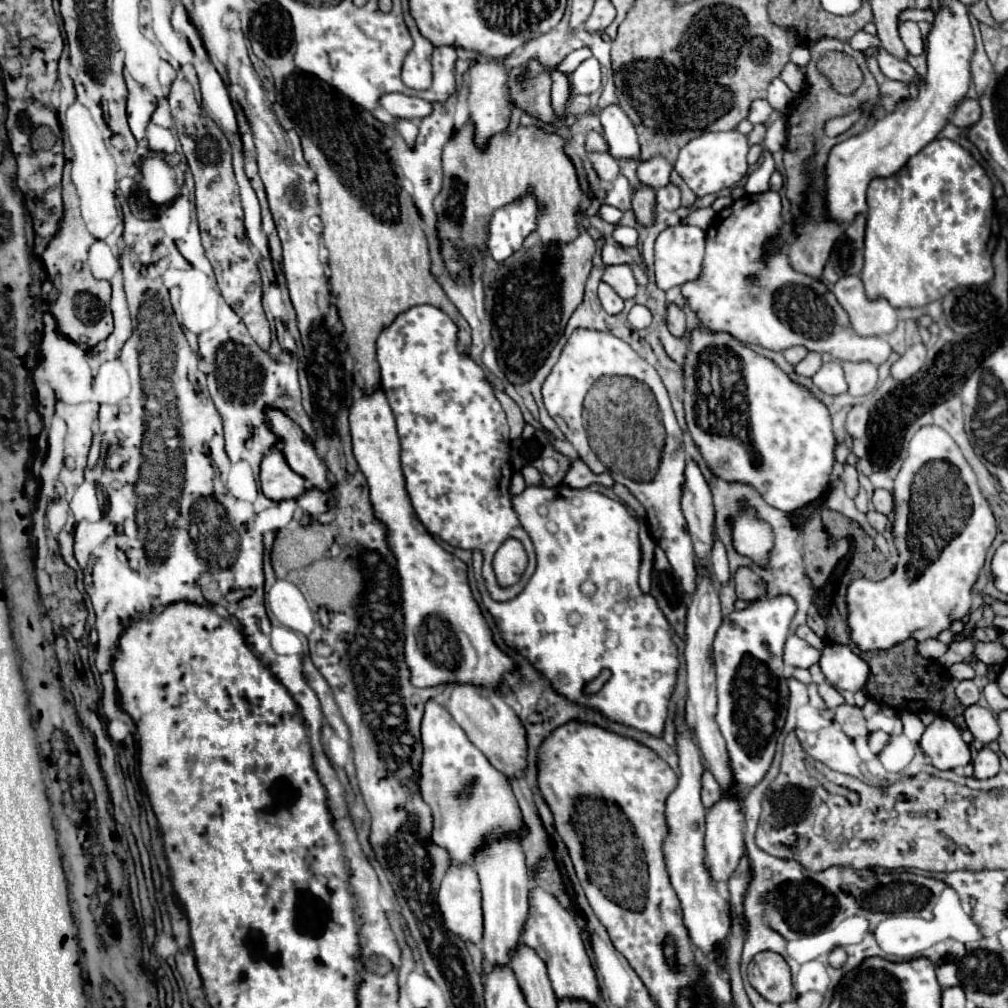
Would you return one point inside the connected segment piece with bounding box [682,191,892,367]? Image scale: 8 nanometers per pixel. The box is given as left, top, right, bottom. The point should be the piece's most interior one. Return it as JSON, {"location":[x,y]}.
{"location":[781,307]}

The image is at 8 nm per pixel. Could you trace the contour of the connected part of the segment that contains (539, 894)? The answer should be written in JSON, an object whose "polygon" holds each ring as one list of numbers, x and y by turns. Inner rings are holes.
{"polygon":[[534,887,530,893,530,915,526,921,526,929,522,933,522,941,532,947,540,959,546,963,548,977,552,981,552,989,558,999,584,999,598,1007,600,999,600,983,596,971,586,955,580,927,574,917,542,887]]}

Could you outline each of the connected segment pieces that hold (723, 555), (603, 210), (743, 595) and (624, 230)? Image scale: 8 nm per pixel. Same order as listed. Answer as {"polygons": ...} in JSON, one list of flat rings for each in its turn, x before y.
{"polygons":[[[716,539,714,547,712,547,712,565,714,565,714,575,716,575,716,581,720,585,726,585,730,581,730,570,727,559,727,552,724,549,724,545]],[[602,205,602,207,598,209,598,217,600,217,602,221,606,221,606,223,616,225,616,223,622,219,622,211,616,209,616,207,610,207,610,205]],[[738,569,734,575,736,581,736,593,738,599,744,601,756,601,766,597,766,583,760,579,752,569]],[[616,225,612,237,614,237,614,241,620,243,622,247,634,247,634,245,636,245,636,239,638,239,638,233,636,233,634,227,622,227,622,225]]]}

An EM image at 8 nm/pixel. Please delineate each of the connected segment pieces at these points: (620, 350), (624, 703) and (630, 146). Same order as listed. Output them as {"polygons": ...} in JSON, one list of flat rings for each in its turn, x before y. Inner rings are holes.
{"polygons":[[[576,329,572,333,572,337,568,339,568,343,560,355,560,361,556,363,556,367,552,369,552,373,548,375,548,379,544,381,544,387,542,387,544,405,550,413,550,417,556,421,556,425,566,435,566,439,574,445,580,459,596,475,604,473,606,467,600,463,596,453,590,449,588,435,586,435,586,429,582,423,582,409,584,409,582,403,584,403,584,397,590,391,590,387,594,385,594,381,600,379,602,375,628,375,628,377,640,379,640,381,660,381,660,375,656,373,656,369,650,363,646,363,642,357,638,357,634,353,634,349,628,343,624,343,622,339,614,337,612,333]],[[558,485,554,489,548,487,526,487,520,495,512,497,512,507,520,519,520,525,530,535,538,567,532,579,526,583,524,591,516,595,516,599,496,603,480,579,482,555,474,551,474,575,478,581,478,589,482,593,482,601,488,611,498,619,498,629,504,641,516,647,530,663,542,671,552,687,566,695,574,703,590,705,602,711,606,717,632,725,640,731,648,731,652,735,662,735,664,719,668,713,668,699,674,691,676,669,678,669,678,649,670,639,670,625,656,601,650,595,640,593,638,587,638,567,642,559,640,541,638,541,638,521,616,499,610,499,602,493,588,489,572,489,566,485],[590,579,596,583,598,591,594,597,584,597,580,593,580,583],[602,669,612,671,612,679,604,683,604,689,594,693,592,697,584,693,586,683,594,681],[564,675,564,683,558,677]],[[610,105,602,109,600,121,610,155,618,161,636,161,640,157,640,145,636,129,630,123,628,115,618,105]]]}

